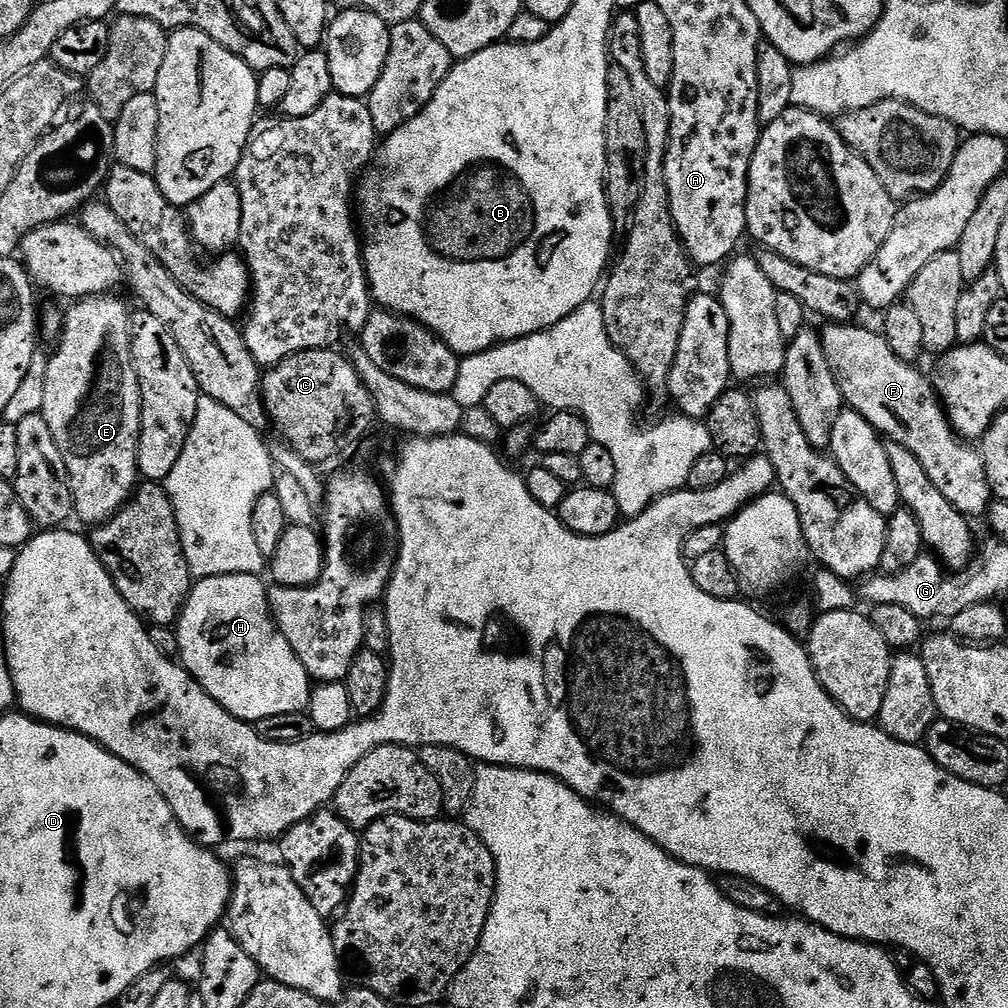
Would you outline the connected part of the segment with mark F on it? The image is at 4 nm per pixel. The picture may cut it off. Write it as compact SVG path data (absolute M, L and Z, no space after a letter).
M856 322L829 323L825 327L828 329L820 332L826 362L830 362L830 370L834 370L845 405L862 414L862 418L891 443L906 446L906 450L922 462L922 470L926 470L930 482L934 482L934 487L954 510L969 518L983 517L994 499L986 478L983 455L977 449L975 452L969 441L956 435L931 379L923 376L917 365L902 362L879 331L871 332L858 325Z

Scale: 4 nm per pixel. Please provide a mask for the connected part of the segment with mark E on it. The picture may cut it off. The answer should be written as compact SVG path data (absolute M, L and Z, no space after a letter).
M116 294L93 296L75 301L69 307L72 309L66 312L64 330L58 337L60 349L57 350L56 357L49 362L48 369L44 372L44 405L42 405L42 411L46 423L50 425L50 434L54 434L54 442L58 442L58 450L62 450L62 462L66 462L75 519L77 521L80 519L82 523L88 524L87 526L103 524L104 521L115 516L132 499L132 494L136 491L138 481L141 479L140 467L138 466L138 450L140 449L140 383L132 365L134 320L128 317L128 308L118 297L119 295Z

